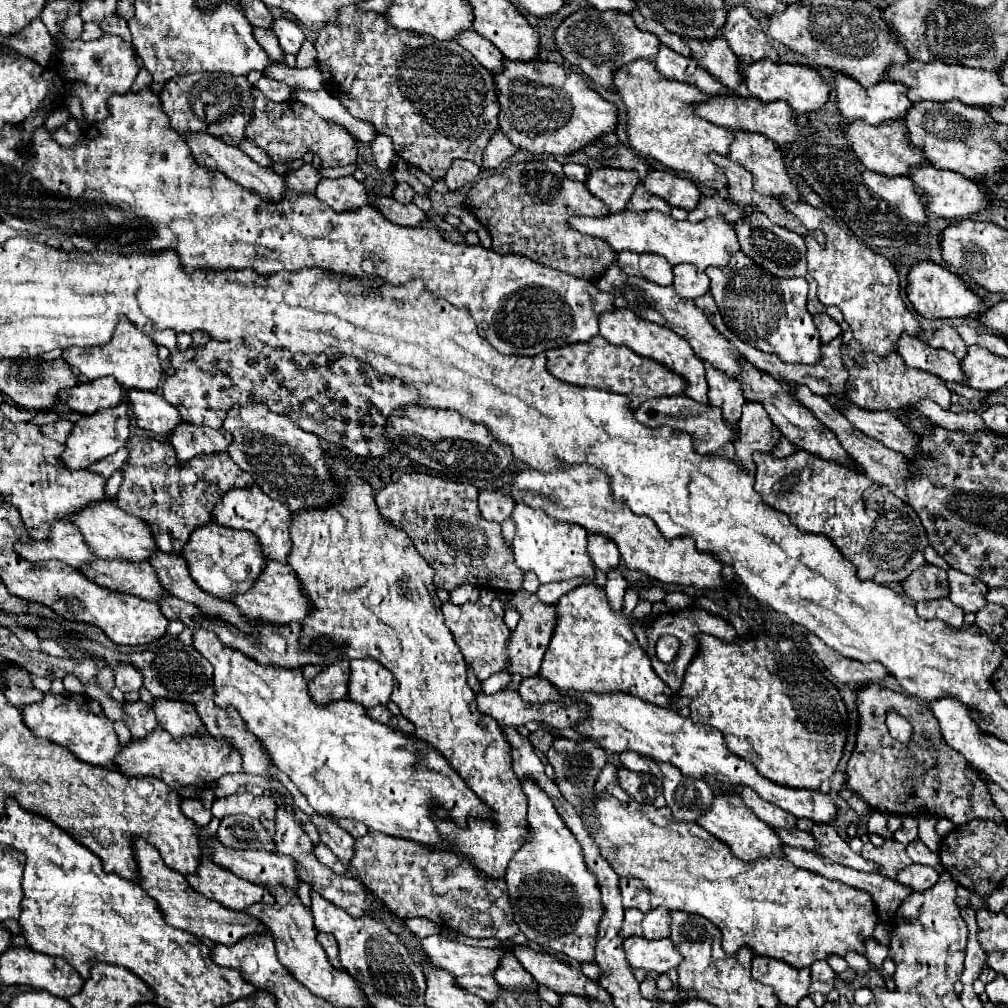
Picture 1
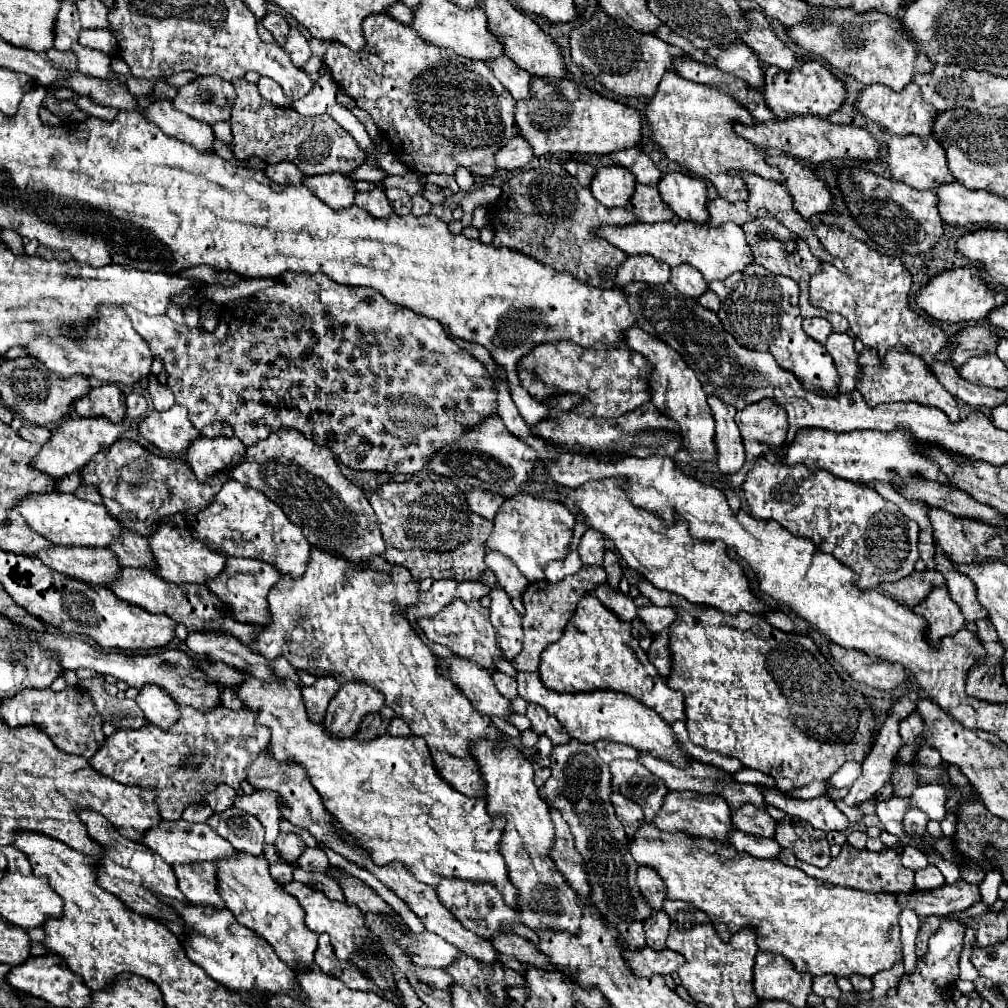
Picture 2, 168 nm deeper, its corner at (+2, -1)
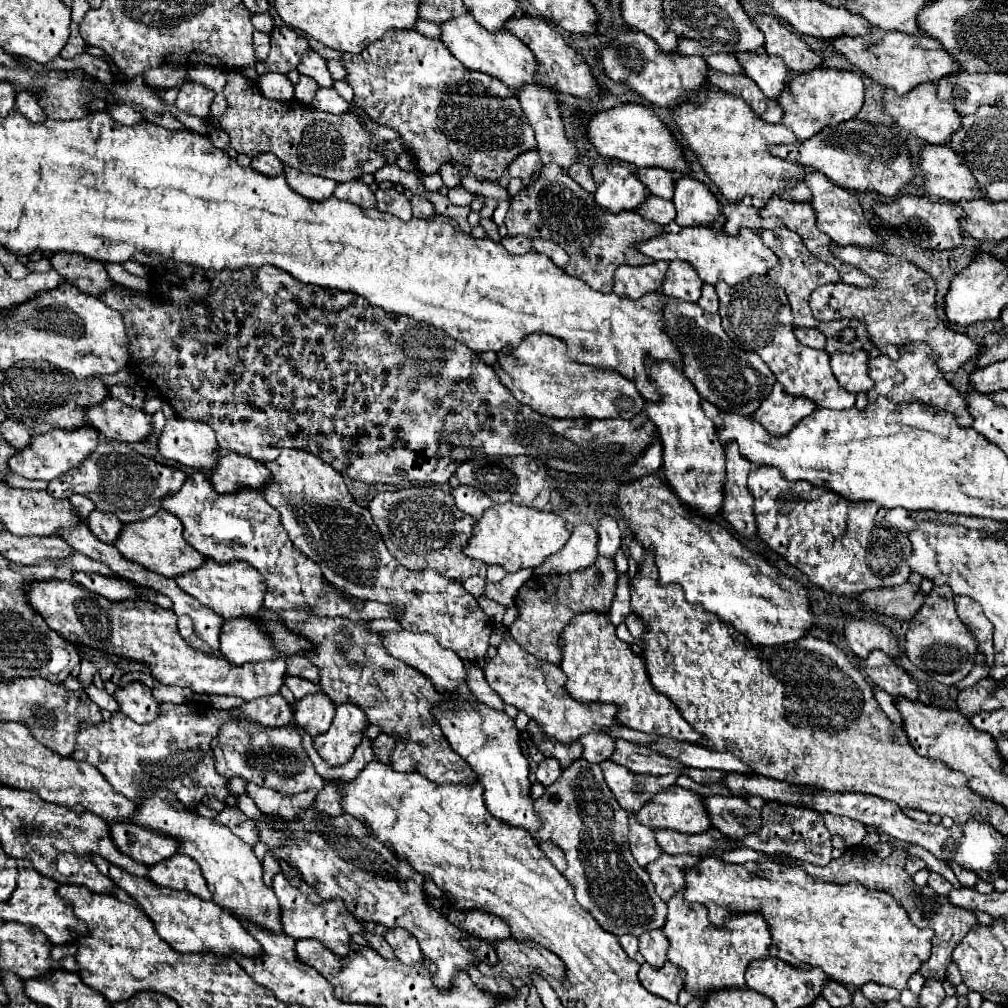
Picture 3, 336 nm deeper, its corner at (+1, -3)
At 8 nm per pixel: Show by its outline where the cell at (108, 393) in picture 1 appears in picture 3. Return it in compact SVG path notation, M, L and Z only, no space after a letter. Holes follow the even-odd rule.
M106 398L102 404L86 412L92 428L104 438L118 442L144 442L154 434L152 414L144 408L132 408L116 398Z

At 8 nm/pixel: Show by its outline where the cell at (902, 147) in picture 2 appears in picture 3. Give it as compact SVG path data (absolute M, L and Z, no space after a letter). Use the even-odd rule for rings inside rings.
M948 144L922 148L920 166L924 170L924 190L930 200L958 204L962 200L986 198L964 160Z

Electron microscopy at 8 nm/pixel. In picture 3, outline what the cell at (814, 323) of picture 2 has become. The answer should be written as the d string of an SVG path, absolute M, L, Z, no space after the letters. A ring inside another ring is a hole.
M796 328L796 330L794 330L794 336L798 338L800 344L804 344L804 346L808 346L808 348L824 350L826 338L824 338L816 328Z

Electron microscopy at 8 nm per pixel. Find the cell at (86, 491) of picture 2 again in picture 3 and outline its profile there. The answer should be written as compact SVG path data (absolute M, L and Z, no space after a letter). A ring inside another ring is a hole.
M76 494L76 496L70 496L68 500L70 500L72 508L76 508L78 516L82 516L82 520L86 520L86 518L88 518L88 514L94 510L94 504L92 504L92 500L88 500L86 496L80 496L80 494Z

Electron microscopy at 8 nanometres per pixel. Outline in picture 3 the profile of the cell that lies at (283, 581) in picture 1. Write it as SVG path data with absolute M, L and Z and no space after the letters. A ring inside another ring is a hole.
M206 558L204 568L196 568L196 572L184 572L184 576L176 576L176 584L196 600L200 600L204 606L218 612L224 620L240 618L244 614L254 614L262 608L266 584L260 572L256 572L252 566L244 562L232 562L232 564L216 564L212 558Z

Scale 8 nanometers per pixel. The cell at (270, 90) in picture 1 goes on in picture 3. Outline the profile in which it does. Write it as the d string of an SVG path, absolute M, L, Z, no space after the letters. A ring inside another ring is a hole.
M268 72L268 74L258 76L258 88L270 100L286 102L286 100L292 100L294 98L294 86L288 80L288 76L284 76L284 74Z

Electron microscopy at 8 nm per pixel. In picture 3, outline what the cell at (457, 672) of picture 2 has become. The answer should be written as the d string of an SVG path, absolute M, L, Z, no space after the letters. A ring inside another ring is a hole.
M392 630L392 632L380 632L380 636L382 636L382 644L386 646L386 652L390 656L394 656L398 660L404 660L408 666L412 666L418 672L422 672L424 676L428 676L438 690L456 692L460 688L460 684L466 682L466 670L464 670L462 658L456 652L442 648L432 634Z

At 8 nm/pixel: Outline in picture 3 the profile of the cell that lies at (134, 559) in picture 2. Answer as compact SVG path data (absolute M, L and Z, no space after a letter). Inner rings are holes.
M94 510L90 516L88 516L88 526L90 530L94 532L94 536L106 544L112 544L116 540L116 536L120 534L122 530L122 522L116 520L116 516L110 516L110 512L100 512L100 510Z

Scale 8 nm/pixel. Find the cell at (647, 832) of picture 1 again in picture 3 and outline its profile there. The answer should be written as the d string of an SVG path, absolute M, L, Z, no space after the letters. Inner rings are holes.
M708 856L700 860L698 866L686 870L684 898L690 902L704 904L708 908L710 922L714 926L722 926L724 918L728 918L730 914L760 910L770 926L772 934L770 954L774 958L780 958L786 964L800 970L820 968L836 982L850 982L856 986L876 982L880 986L906 990L908 978L920 970L920 966L924 964L924 960L928 960L932 950L934 932L928 928L924 930L916 928L890 894L868 890L858 882L848 882L848 884L826 882L806 874L804 868L794 864L778 864L772 860L760 860L760 864L758 862L724 864L718 856Z

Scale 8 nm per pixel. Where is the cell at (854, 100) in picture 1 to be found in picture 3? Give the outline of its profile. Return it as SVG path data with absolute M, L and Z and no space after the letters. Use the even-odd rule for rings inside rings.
M932 82L920 84L920 86L912 88L910 92L906 92L904 96L898 96L892 90L886 90L884 108L906 132L912 132L912 134L920 136L928 144L944 144L944 142L948 144L952 134L956 130L960 130L960 124L962 124L962 118L954 110L954 106L936 96L936 84L932 84Z

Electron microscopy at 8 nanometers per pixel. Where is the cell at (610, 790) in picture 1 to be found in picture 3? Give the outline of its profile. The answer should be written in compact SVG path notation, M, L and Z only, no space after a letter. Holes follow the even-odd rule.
M630 814L630 852L636 858L636 862L644 868L646 864L654 862L660 856L660 846L654 840L654 832L646 826L642 826L634 814Z

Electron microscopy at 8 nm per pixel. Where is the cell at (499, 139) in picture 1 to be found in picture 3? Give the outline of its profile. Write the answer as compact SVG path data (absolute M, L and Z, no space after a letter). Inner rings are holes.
M530 150L530 152L524 152L520 154L510 166L508 166L508 174L512 178L520 178L524 182L524 188L532 186L534 180L540 176L540 170L542 170L542 160L538 156L536 150Z

